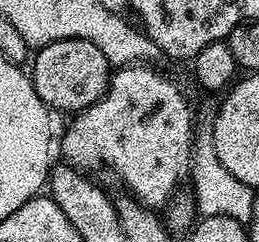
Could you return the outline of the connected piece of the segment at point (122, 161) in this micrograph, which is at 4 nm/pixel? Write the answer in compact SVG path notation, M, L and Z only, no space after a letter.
M130 64L127 68L118 68L109 77L109 88L101 95L99 100L82 112L76 113L69 124L69 129L65 132L65 137L61 140L61 152L64 163L71 164L75 168L81 169L86 174L97 174L101 167L110 168L119 179L125 183L124 191L132 194L140 204L145 205L150 210L161 210L174 199L177 187L181 184L181 179L188 177L191 172L191 161L193 158L193 138L195 135L195 123L193 124L193 112L189 109L189 100L181 93L181 88L169 76L164 76L161 72L156 72L156 67L149 64Z

